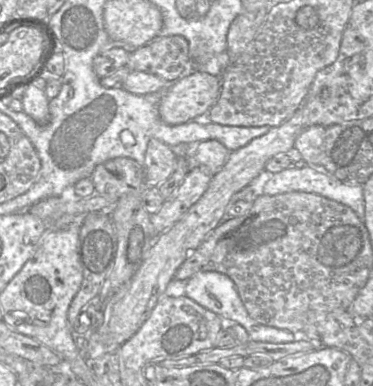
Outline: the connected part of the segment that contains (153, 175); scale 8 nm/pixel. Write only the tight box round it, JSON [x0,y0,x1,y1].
[144,139,177,187]

